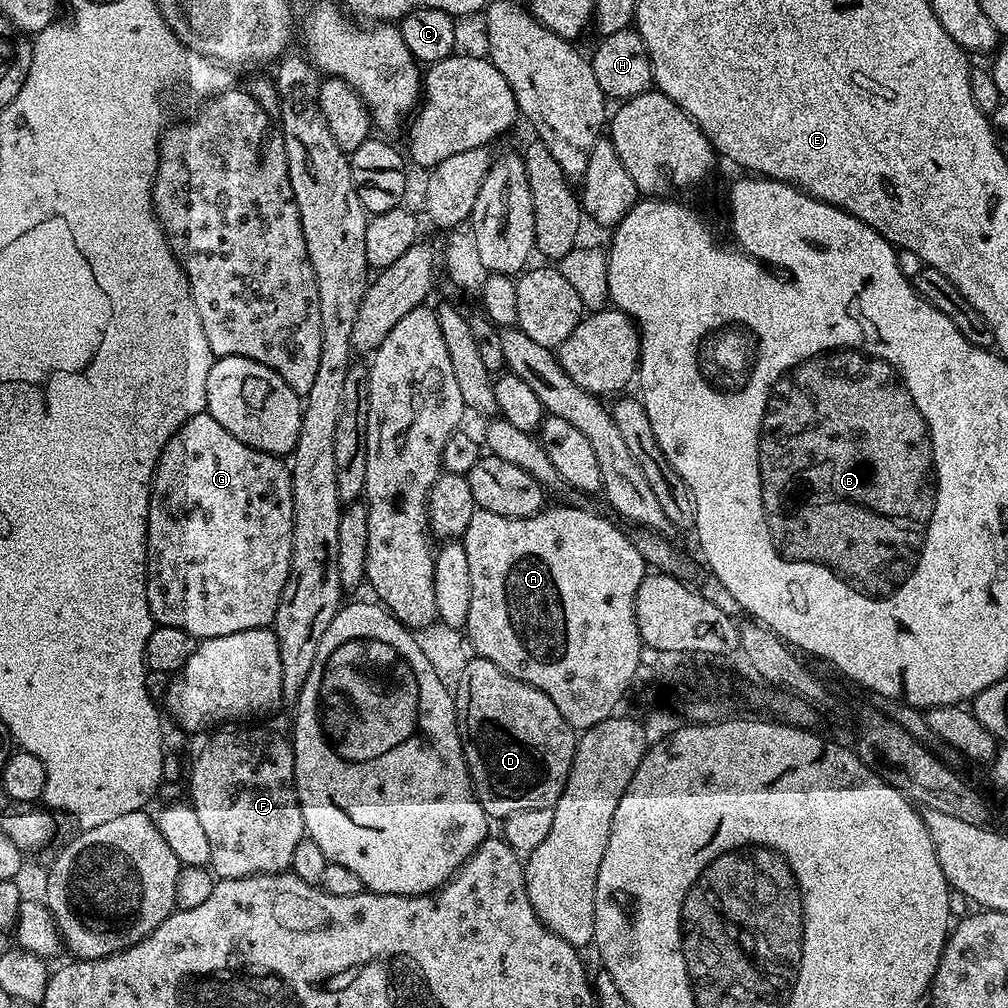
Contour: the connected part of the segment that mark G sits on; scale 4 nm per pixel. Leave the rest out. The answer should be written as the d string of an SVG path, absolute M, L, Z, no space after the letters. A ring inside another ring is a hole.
M202 411L197 416L188 417L166 442L160 460L156 463L156 473L152 476L152 493L148 507L148 580L146 581L146 602L156 624L178 626L186 634L195 636L197 641L218 638L226 634L238 634L242 630L267 628L273 623L278 610L278 598L286 586L292 561L292 531L294 530L294 506L292 505L292 469L281 457L246 446L238 442L226 426Z

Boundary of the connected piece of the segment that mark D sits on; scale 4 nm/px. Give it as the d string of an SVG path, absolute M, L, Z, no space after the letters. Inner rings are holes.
M479 658L467 661L454 699L468 776L485 814L503 818L522 810L555 808L568 781L578 739L558 714L558 706L542 690L510 678L494 662Z

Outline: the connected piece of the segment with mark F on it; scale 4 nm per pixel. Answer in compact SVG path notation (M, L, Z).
M228 726L213 731L192 764L190 803L210 842L208 864L221 880L260 876L263 872L289 871L298 842L306 838L302 805L296 793L296 767L291 739L285 733L283 736L268 728L248 727L252 726Z

